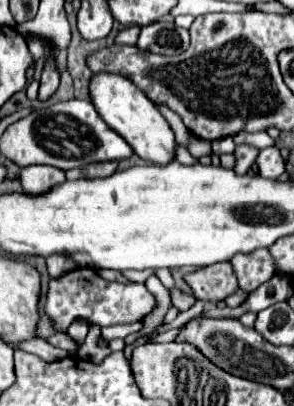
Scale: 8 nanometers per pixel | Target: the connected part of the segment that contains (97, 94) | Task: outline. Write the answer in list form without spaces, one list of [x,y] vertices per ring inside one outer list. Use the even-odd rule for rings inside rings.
[[[97,73],[89,81],[89,93],[91,103],[95,105],[97,113],[103,117],[103,121],[115,129],[131,147],[133,151],[151,163],[167,165],[173,161],[175,155],[175,135],[165,121],[165,117],[159,113],[159,109],[143,95],[139,87],[135,87],[129,79],[123,75],[111,75],[111,73]]]

